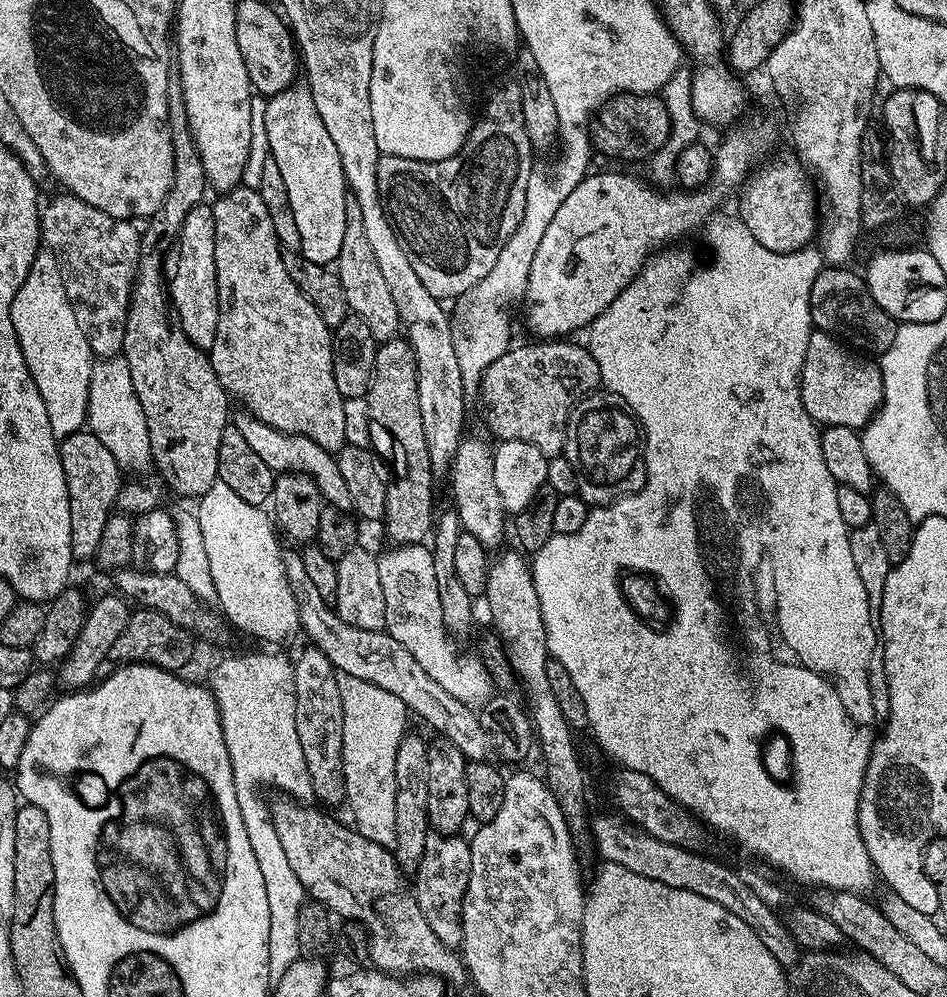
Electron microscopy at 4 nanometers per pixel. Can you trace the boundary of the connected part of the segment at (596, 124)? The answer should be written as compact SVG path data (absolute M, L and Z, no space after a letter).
M621 94L612 97L595 113L588 129L588 137L597 153L612 160L644 160L664 147L672 132L670 114L663 99L656 94Z

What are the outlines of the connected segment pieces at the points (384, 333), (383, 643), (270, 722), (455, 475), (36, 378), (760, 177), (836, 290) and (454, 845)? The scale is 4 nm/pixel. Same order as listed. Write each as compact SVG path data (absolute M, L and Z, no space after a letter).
M351 194L346 198L346 235L342 237L342 250L336 259L334 271L342 282L349 313L362 318L378 342L393 339L402 328L398 306L394 306L394 297L386 287L382 269L374 258L374 250L370 250L370 241L362 227L362 210L358 210L358 198Z
M299 551L283 553L286 578L290 582L290 590L294 594L294 602L298 602L298 618L300 632L308 635L307 643L318 648L330 658L337 673L345 672L354 678L362 678L362 682L370 682L390 694L394 698L402 698L409 713L420 720L425 720L436 731L437 737L454 742L458 750L462 750L464 759L488 760L493 755L492 743L482 726L477 709L470 704L458 702L454 694L442 690L426 670L422 670L410 650L398 642L386 630L358 630L358 626L350 626L340 617L335 607L318 594L313 580L306 575L306 566L302 566L302 555Z
M252 652L249 656L228 656L225 660L220 660L212 668L212 677L206 680L207 687L212 689L212 697L216 699L216 705L220 711L220 721L222 722L222 738L226 738L226 750L230 754L230 766L232 767L232 777L234 778L234 790L238 794L238 806L242 810L242 822L246 826L246 838L250 838L250 847L254 850L254 858L258 858L258 866L262 870L262 878L266 882L266 899L270 902L270 950L268 951L268 974L269 977L278 978L295 960L301 959L298 946L298 912L303 908L306 901L306 893L302 882L298 882L298 877L294 875L294 870L290 870L290 861L286 859L286 853L282 851L282 841L278 838L278 830L274 830L272 813L269 801L260 797L260 787L269 784L272 788L281 788L281 793L304 802L312 796L312 783L310 782L310 770L306 766L306 758L302 758L302 745L298 743L298 730L294 730L294 674L292 673L293 661L287 660L280 652Z
M461 439L458 454L454 454L450 481L452 480L452 500L456 503L453 504L454 511L460 516L461 529L474 534L474 538L478 538L484 548L496 550L504 540L506 513L502 506L502 497L498 494L498 485L494 482L492 453L490 444L488 448L484 440Z
M37 254L32 263L32 273L22 282L12 305L12 318L16 322L16 337L24 350L26 366L32 369L32 381L38 384L38 394L48 407L50 430L56 433L57 441L67 438L68 433L81 431L88 418L88 373L90 371L90 353L86 334L78 330L78 318L74 318L70 302L64 296L62 278L56 270L56 260L50 254Z
M795 155L785 160L771 160L761 163L744 181L738 219L754 238L758 238L758 242L762 242L762 246L766 246L766 250L796 252L799 248L809 247L817 239L818 200L814 192L812 197L804 181L806 169Z
M826 266L818 278L814 278L814 286L810 286L810 318L813 329L835 336L857 353L883 354L890 350L894 342L898 322L886 314L878 302L874 302L867 279L850 269L848 266Z
M429 831L426 838L426 850L420 859L420 865L414 873L414 895L418 910L422 910L430 930L448 948L459 949L462 942L462 902L466 898L466 886L470 882L471 843L458 834L444 836L440 832Z

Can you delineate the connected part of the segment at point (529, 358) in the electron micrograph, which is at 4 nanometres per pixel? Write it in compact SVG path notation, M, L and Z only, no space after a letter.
M548 338L543 342L532 342L536 344L517 343L509 347L508 352L498 358L498 362L490 362L482 377L479 396L481 395L480 404L484 407L484 420L488 423L489 430L496 435L497 441L530 442L530 446L538 446L538 450L542 450L542 454L549 458L563 453L572 407L584 396L601 387L598 362L594 362L583 343L571 344L572 342L568 338Z

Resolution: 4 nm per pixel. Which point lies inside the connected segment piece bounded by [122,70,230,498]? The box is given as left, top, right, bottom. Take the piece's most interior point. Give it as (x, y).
(186, 408)

